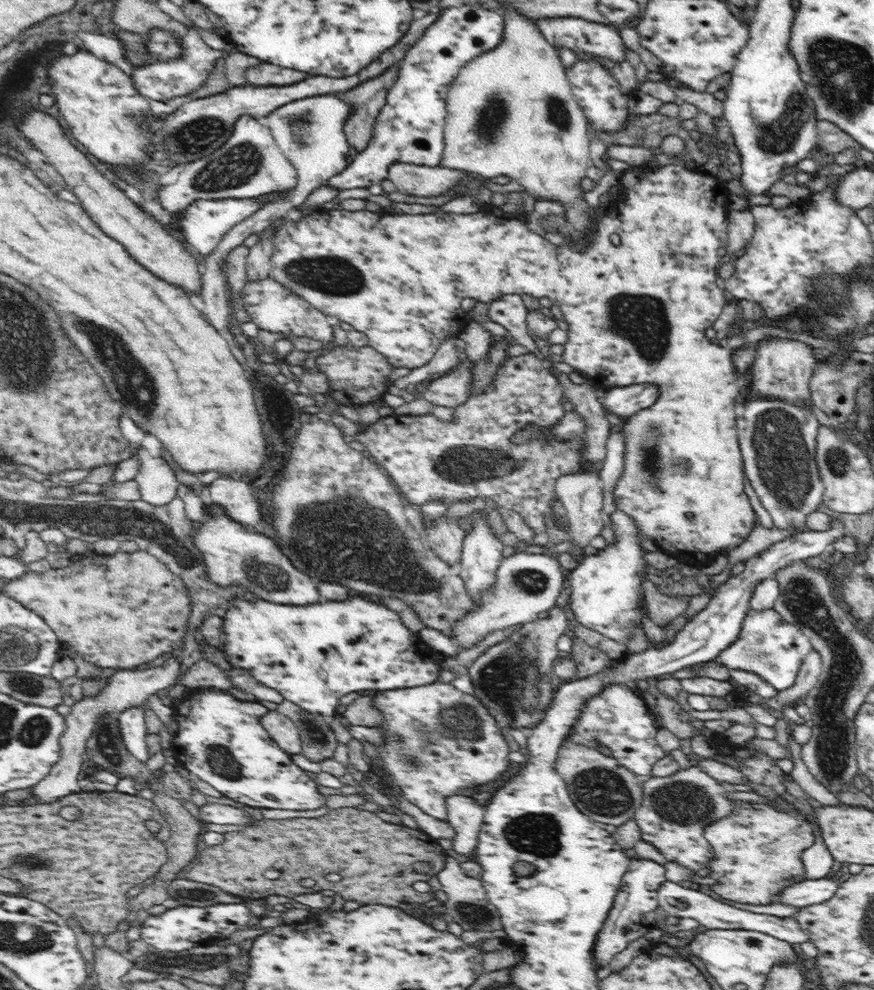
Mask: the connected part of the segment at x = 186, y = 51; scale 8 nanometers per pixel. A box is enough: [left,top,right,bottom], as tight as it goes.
[131,25,232,100]

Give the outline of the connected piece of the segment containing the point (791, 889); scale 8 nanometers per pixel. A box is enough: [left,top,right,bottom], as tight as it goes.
[780,877,838,909]

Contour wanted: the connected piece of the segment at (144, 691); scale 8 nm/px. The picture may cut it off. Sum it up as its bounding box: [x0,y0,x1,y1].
[30,657,180,804]

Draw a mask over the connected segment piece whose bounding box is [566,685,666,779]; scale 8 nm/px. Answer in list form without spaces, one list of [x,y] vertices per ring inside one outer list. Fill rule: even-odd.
[[[613,685],[607,687],[600,694],[592,696],[584,704],[578,720],[574,722],[574,728],[570,730],[570,734],[566,738],[574,735],[576,741],[605,751],[616,758],[620,765],[645,779],[651,773],[654,763],[666,755],[666,752],[655,740],[657,729],[654,717],[641,699],[640,692]]]

